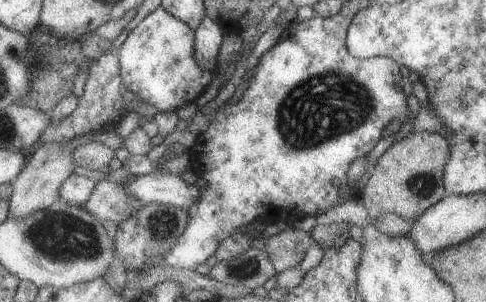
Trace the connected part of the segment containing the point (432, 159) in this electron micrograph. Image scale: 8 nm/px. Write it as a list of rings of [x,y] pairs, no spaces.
[[[414,131],[389,146],[376,159],[359,195],[368,216],[373,220],[392,212],[407,221],[420,218],[429,206],[447,195],[443,187],[443,166],[448,155],[449,144],[437,132]]]

